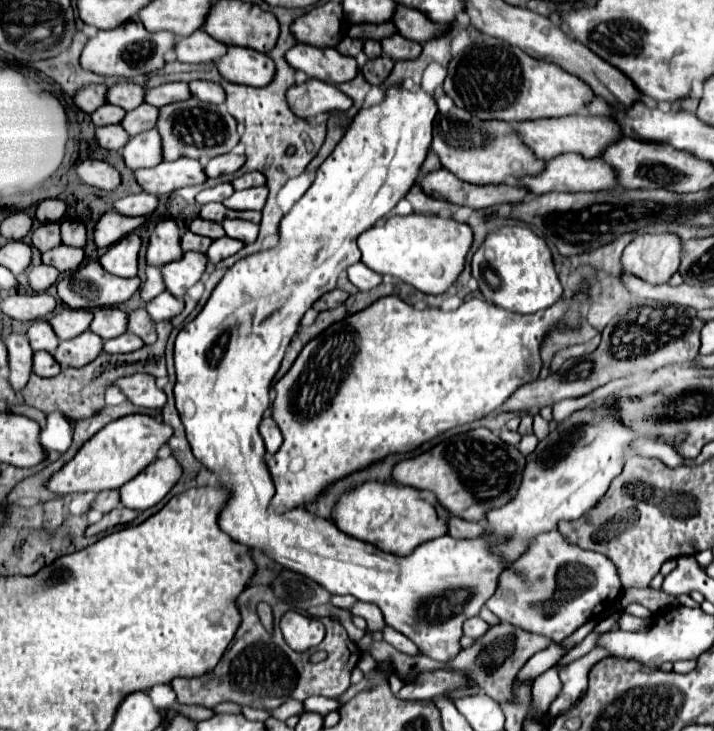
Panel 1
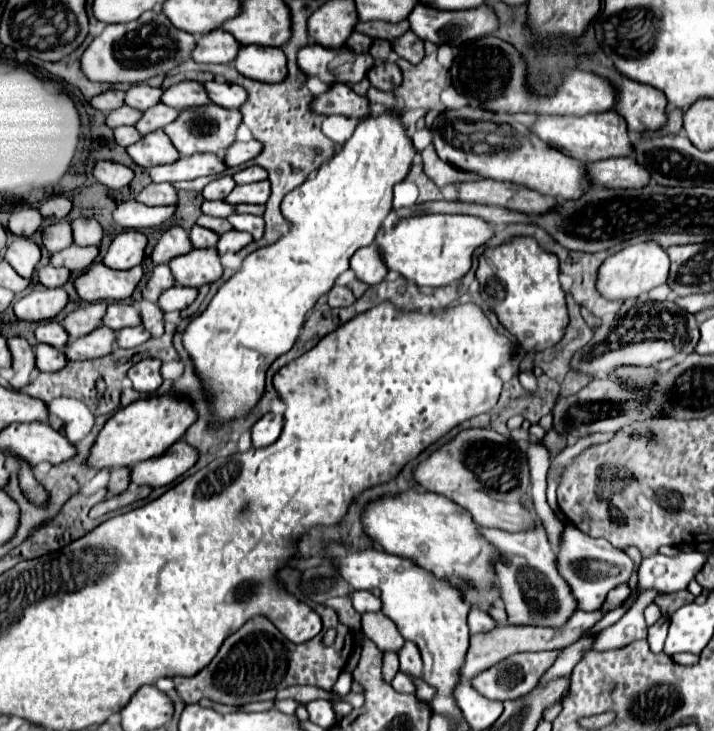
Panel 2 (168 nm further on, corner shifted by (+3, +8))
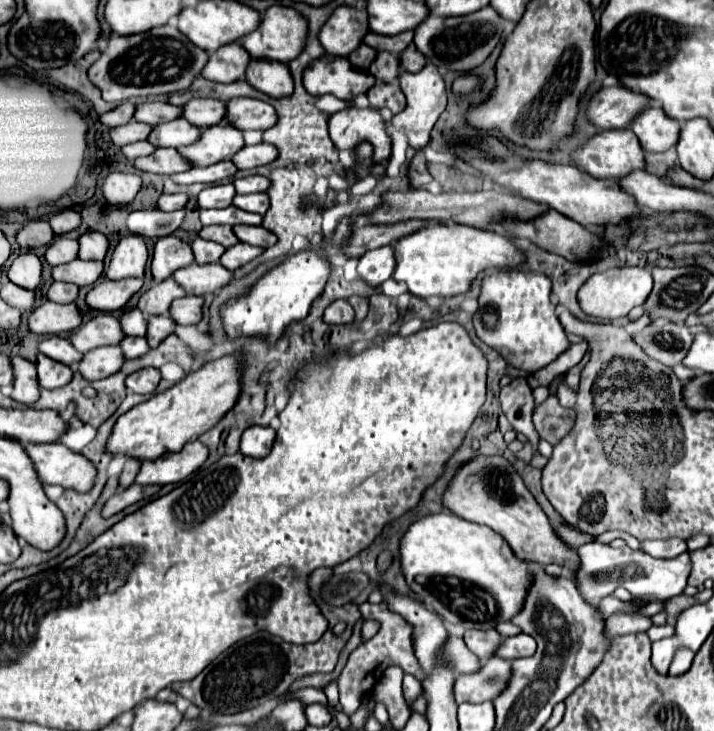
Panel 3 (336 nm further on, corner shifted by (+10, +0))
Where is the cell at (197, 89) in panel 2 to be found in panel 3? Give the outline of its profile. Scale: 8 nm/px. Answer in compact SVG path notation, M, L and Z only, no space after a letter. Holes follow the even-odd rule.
M195 97L189 103L185 103L183 107L183 119L187 119L189 123L197 125L197 127L209 127L215 125L223 119L225 115L225 103L217 101L217 99L205 99L205 97Z

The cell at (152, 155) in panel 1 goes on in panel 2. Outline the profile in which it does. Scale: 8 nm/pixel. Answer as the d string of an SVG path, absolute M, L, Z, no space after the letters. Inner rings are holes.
M154 131L152 135L146 135L140 143L134 143L126 151L140 167L146 167L146 169L174 163L180 157L180 153L176 151L176 147L172 147L164 131Z

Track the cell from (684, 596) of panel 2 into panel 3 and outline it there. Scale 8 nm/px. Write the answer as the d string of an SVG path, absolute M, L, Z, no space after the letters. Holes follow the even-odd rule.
M679 595L679 597L673 597L673 599L663 601L663 611L665 611L665 615L667 615L667 623L669 623L669 625L675 625L677 615L679 615L683 609L687 609L687 607L691 607L691 605L695 605L695 603L697 603L697 597L687 597L687 595Z

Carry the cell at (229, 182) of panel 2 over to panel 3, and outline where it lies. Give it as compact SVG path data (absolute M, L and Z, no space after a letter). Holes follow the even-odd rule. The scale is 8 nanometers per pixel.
M223 183L223 185L213 185L207 187L199 193L199 207L201 209L223 209L229 207L231 201L235 197L235 187L231 183Z

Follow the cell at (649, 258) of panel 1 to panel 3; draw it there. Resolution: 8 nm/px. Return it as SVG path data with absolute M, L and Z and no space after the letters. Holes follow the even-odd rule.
M619 265L591 275L587 283L583 283L583 287L579 289L577 299L587 315L601 319L617 319L617 317L625 317L633 307L643 305L651 289L653 289L653 277L649 269L639 265Z

